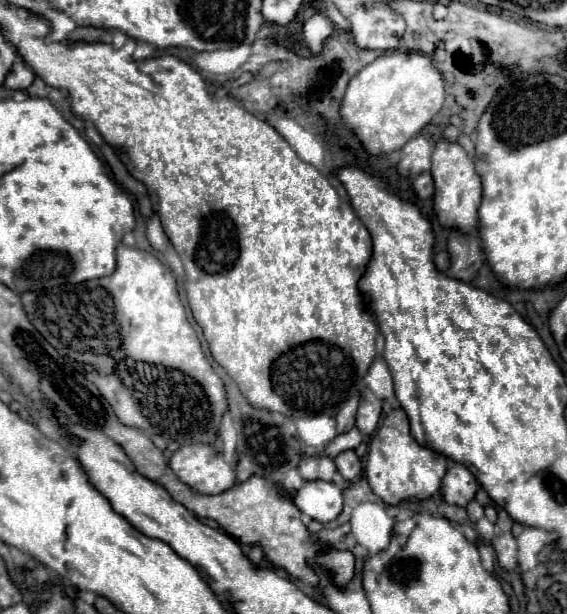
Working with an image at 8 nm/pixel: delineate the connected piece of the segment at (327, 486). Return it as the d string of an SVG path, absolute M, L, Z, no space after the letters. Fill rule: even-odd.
M305 482L301 490L293 494L295 506L317 522L331 522L343 510L343 490L333 482Z

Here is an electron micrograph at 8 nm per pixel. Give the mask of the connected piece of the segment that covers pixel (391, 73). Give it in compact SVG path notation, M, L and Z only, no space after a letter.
M393 52L393 54L379 56L377 60L367 64L361 72L357 72L351 78L347 92L345 92L345 98L341 102L339 114L341 114L343 124L353 132L353 136L361 142L361 146L365 148L365 152L369 156L387 156L387 154L399 150L415 134L419 134L433 120L433 116L441 110L443 100L445 100L443 78L433 68L429 56Z

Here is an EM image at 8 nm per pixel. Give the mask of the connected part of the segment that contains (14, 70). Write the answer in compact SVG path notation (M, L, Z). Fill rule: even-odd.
M19 60L11 66L11 72L5 76L3 86L11 90L25 90L31 86L31 82L33 82L33 70Z

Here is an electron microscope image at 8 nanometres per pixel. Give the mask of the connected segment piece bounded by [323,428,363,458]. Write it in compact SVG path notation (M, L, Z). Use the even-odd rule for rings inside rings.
M351 428L349 432L335 436L335 440L325 448L323 456L331 456L331 458L335 458L337 454L341 454L341 452L345 452L345 450L353 450L353 448L357 448L357 446L361 444L361 440L363 440L361 432L359 432L357 428Z

